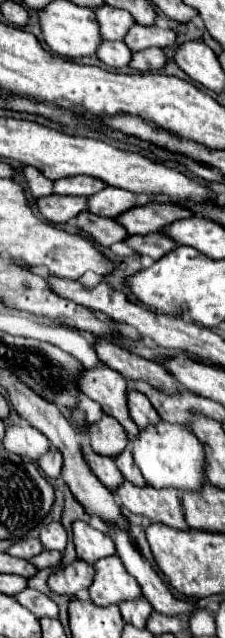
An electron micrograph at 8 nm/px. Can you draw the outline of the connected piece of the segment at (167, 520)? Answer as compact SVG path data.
M128 480L114 490L120 506L134 514L150 518L150 522L160 522L172 528L188 528L182 512L180 492L176 488L150 488L134 486Z

